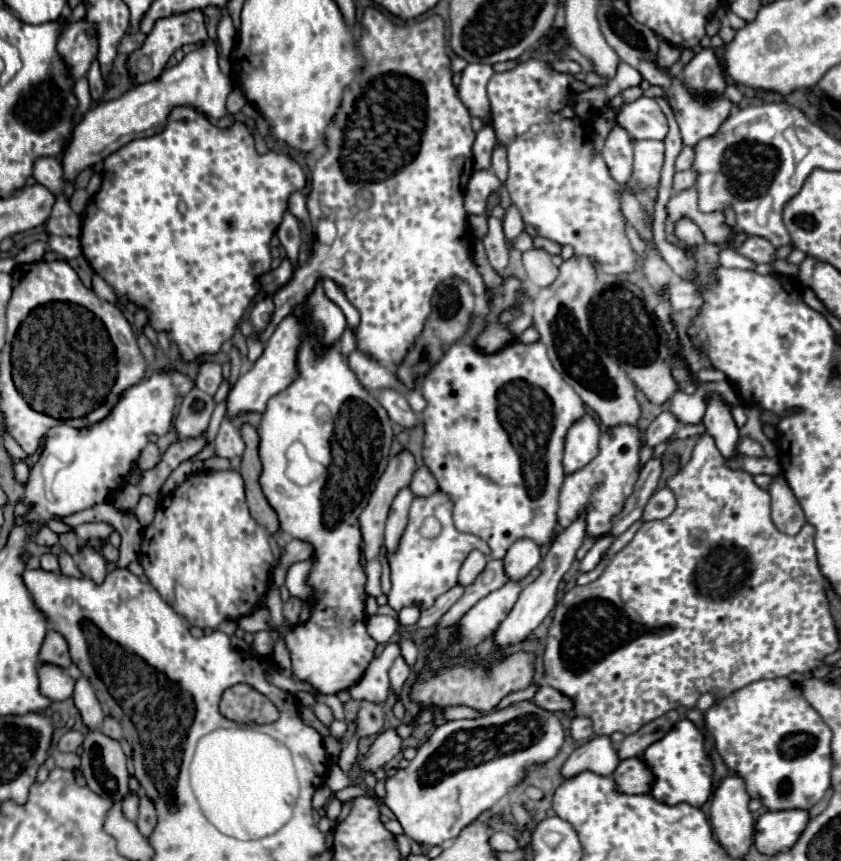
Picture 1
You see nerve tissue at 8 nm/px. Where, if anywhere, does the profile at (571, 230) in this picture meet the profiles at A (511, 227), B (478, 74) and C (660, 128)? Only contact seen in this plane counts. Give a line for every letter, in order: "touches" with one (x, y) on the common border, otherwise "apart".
A: touches (519, 213)
B: touches (488, 97)
C: touches (649, 139)

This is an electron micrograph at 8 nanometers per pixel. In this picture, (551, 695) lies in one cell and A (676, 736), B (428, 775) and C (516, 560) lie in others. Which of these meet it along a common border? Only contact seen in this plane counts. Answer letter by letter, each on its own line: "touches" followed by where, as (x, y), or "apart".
A: apart
B: touches (541, 707)
C: apart

